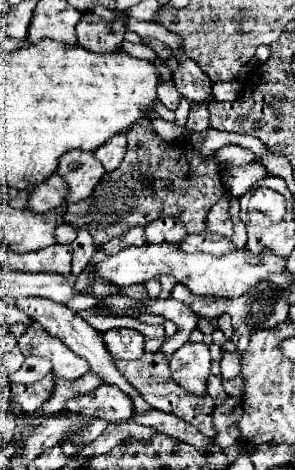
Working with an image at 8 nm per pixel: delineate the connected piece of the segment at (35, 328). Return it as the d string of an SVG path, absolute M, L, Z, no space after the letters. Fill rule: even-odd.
M36 321L30 323L26 333L18 339L18 347L24 355L40 355L50 359L58 377L78 379L90 371L84 359L78 359L78 355L74 355L74 351L70 351L66 343L62 343L58 337L52 337Z

